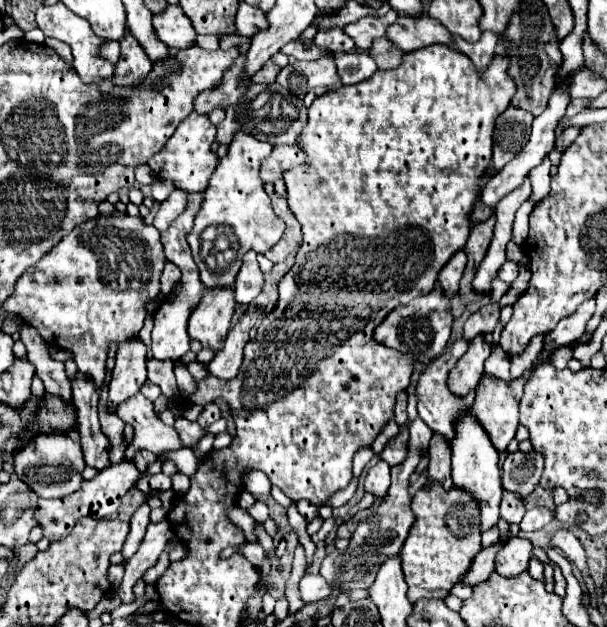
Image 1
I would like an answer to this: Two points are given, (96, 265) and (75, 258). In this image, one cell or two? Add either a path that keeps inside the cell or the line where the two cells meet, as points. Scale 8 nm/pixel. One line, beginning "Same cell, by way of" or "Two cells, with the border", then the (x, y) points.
Same cell, by way of (87, 258)

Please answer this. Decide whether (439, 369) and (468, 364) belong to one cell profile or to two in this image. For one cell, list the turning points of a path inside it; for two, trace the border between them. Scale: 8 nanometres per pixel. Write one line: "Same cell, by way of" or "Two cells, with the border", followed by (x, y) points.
Two cells, with the border (471, 341), (468, 351), (450, 370), (447, 385), (450, 392), (459, 397), (465, 397), (472, 390), (476, 389)

